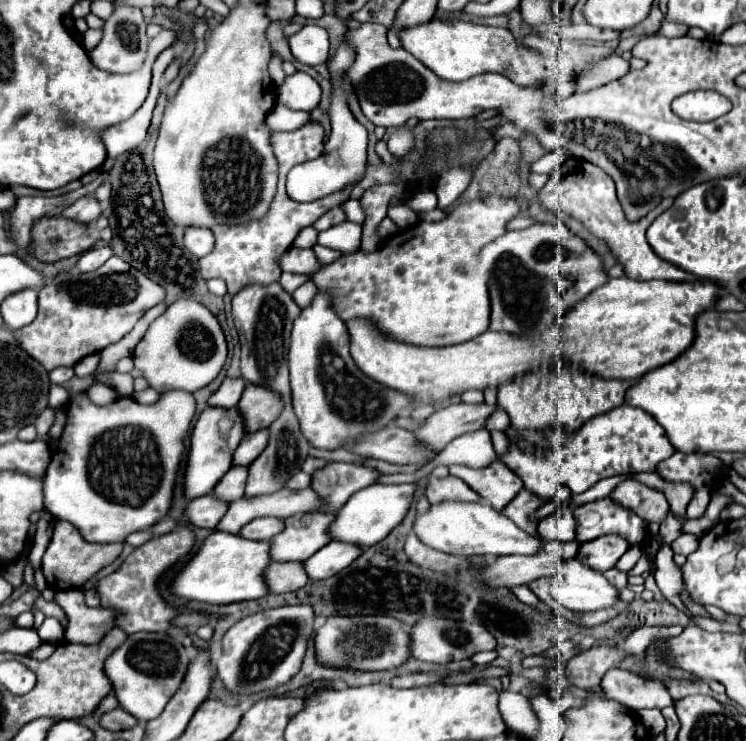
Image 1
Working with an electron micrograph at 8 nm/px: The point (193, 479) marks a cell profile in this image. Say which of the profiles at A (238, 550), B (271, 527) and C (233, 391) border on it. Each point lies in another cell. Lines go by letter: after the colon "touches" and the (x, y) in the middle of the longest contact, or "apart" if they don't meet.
A: apart
B: apart
C: touches (219, 406)

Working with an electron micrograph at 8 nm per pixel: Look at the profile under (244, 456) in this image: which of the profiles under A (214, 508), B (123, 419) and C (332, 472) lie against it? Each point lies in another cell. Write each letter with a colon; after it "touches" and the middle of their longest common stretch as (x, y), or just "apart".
A: apart
B: apart
C: apart

